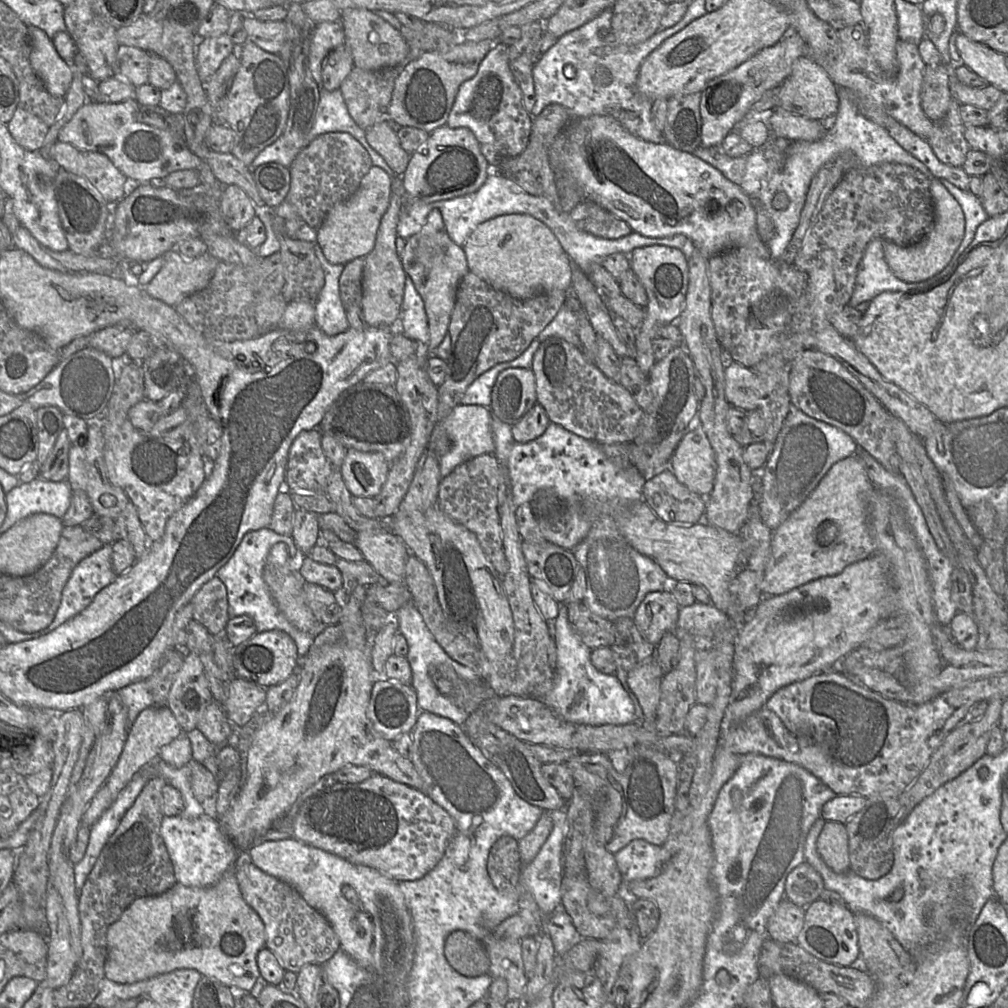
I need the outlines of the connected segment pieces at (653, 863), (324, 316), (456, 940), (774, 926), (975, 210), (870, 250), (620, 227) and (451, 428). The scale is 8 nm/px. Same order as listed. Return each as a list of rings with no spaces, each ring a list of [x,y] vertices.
[[[635,839],[614,854],[624,882],[645,880],[659,875],[669,861],[669,852],[644,839]]]
[[[314,243],[314,250],[325,277],[324,286],[315,301],[315,324],[325,334],[337,335],[350,327],[339,289],[345,265],[330,263],[318,243]]]
[[[455,930],[447,936],[444,954],[451,967],[465,977],[489,974],[490,961],[483,943],[465,931]]]
[[[783,899],[768,922],[768,936],[783,943],[797,943],[804,927],[805,909]]]
[[[940,179],[940,181],[958,201],[965,217],[964,237],[952,257],[952,261],[949,264],[951,265],[958,260],[965,249],[969,246],[969,244],[974,239],[977,228],[979,227],[979,225],[985,222],[989,218],[989,216],[982,206],[980,198],[975,196],[971,191],[961,190],[945,179]]]
[[[872,239],[866,246],[858,266],[855,287],[848,305],[855,308],[862,302],[870,302],[885,291],[904,292],[914,289],[929,288],[942,276],[944,270],[937,276],[922,282],[908,283],[897,278],[889,268],[883,252],[883,239]]]
[[[590,200],[582,201],[569,214],[579,229],[597,237],[619,239],[633,231],[627,222]]]
[[[468,404],[457,405],[442,421],[449,437],[449,446],[440,459],[440,474],[445,478],[457,466],[482,454],[494,454],[495,443],[491,428],[492,414],[488,407]]]

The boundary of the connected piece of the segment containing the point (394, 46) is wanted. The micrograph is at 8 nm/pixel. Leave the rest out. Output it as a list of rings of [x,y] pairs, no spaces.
[[[347,8],[341,12],[340,22],[345,33],[345,44],[352,52],[354,67],[377,71],[402,67],[408,60],[410,48],[402,33],[374,11]]]

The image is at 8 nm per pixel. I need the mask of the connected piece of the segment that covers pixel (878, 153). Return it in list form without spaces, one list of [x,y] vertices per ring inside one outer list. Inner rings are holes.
[[[837,88],[837,95],[839,109],[833,118],[832,126],[825,135],[814,142],[794,141],[790,146],[782,170],[784,176],[781,180],[782,189],[779,190],[787,194],[789,205],[785,209],[774,209],[770,206],[768,211],[775,225],[774,236],[767,242],[770,258],[773,260],[779,259],[786,251],[798,226],[810,183],[823,166],[836,162],[842,165],[846,172],[852,168],[868,168],[881,163],[898,163],[911,166],[930,179],[934,177],[927,166],[902,148],[885,128],[863,116],[845,89]]]

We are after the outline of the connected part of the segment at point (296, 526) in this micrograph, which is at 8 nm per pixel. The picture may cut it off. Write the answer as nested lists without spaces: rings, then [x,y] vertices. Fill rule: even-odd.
[[[298,508],[294,515],[291,537],[303,556],[308,555],[317,543],[321,543],[319,515],[317,513]]]

